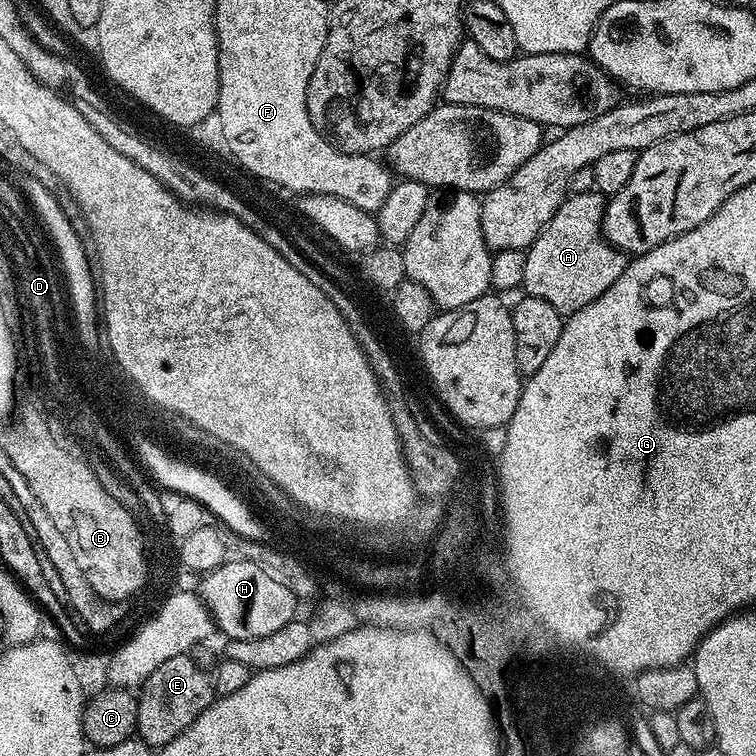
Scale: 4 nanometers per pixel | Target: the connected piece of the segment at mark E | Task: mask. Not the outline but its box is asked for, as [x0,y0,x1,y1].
[136,655,213,750]

